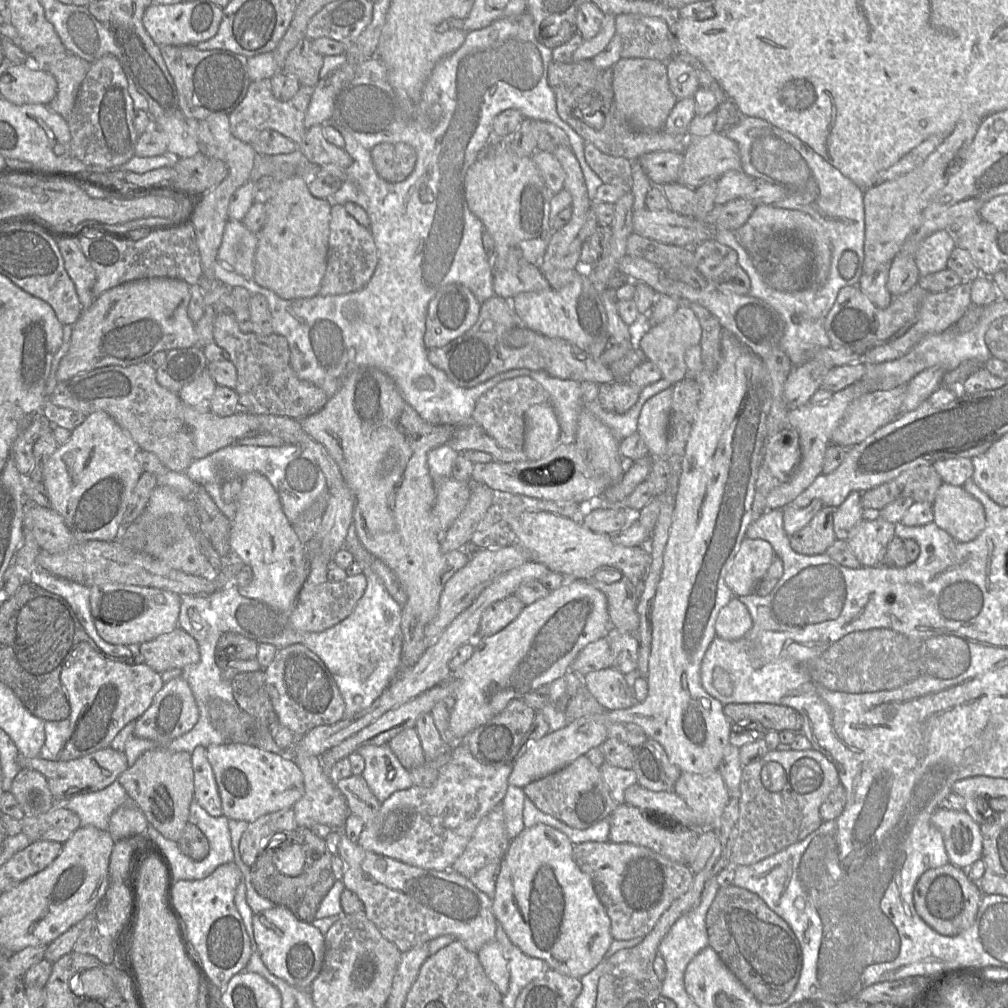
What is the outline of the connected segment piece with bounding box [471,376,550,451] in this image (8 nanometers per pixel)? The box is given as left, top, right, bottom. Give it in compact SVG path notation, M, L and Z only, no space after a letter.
M520 376L499 382L485 392L476 402L471 418L479 424L496 443L511 451L522 451L525 435L525 412L535 404L550 404L548 393L535 380Z

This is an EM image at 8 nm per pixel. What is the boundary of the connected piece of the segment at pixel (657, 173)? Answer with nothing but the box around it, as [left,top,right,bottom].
[632,151,683,186]

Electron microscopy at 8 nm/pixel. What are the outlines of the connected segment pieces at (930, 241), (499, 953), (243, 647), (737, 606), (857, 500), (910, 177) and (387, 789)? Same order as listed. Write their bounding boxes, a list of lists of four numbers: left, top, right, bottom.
[[914,229,955,276],[477,940,510,995],[215,632,258,670],[715,597,751,641],[833,491,866,541],[862,117,985,274],[356,743,414,803]]

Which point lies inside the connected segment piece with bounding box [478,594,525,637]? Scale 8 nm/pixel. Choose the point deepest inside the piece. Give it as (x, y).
(497, 616)

